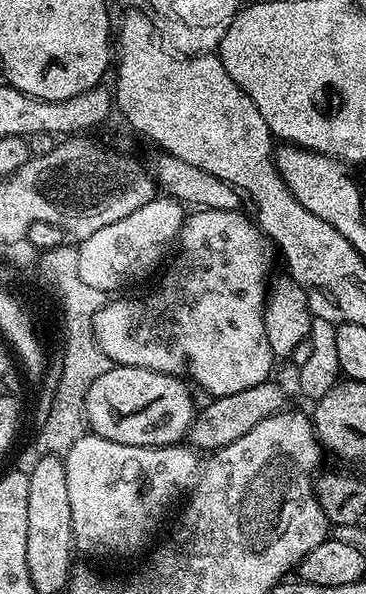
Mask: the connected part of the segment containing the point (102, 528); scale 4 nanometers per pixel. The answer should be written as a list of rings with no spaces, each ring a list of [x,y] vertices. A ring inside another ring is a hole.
[[[85,432],[68,449],[67,454],[63,455],[63,459],[66,468],[66,492],[70,495],[70,520],[75,549],[79,553],[81,550],[84,554],[93,554],[96,558],[124,558],[131,550],[138,549],[140,542],[146,541],[159,528],[168,509],[191,491],[202,469],[201,455],[191,445],[114,444],[114,440],[106,440],[91,432]]]

